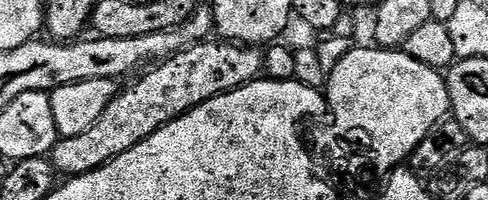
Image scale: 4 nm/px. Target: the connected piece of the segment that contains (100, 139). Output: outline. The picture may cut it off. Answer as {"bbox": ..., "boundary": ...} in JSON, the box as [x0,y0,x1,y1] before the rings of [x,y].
{"bbox":[50,42,265,178],"boundary":[[[231,42],[212,43],[193,43],[178,55],[157,63],[143,73],[145,76],[133,88],[117,91],[110,106],[102,110],[102,118],[94,122],[90,130],[57,139],[50,153],[57,173],[64,178],[90,174],[126,154],[126,150],[134,150],[134,146],[150,138],[150,134],[179,116],[185,116],[202,102],[261,79],[265,53],[259,47],[244,47]]]}

